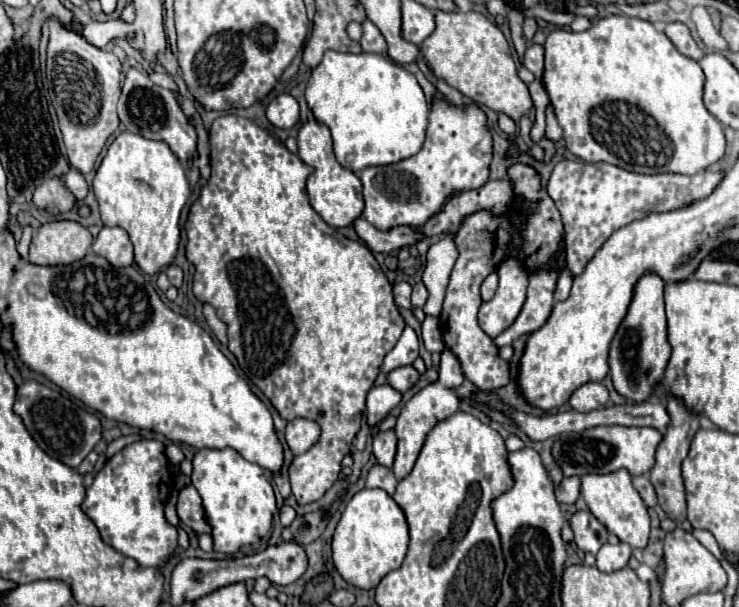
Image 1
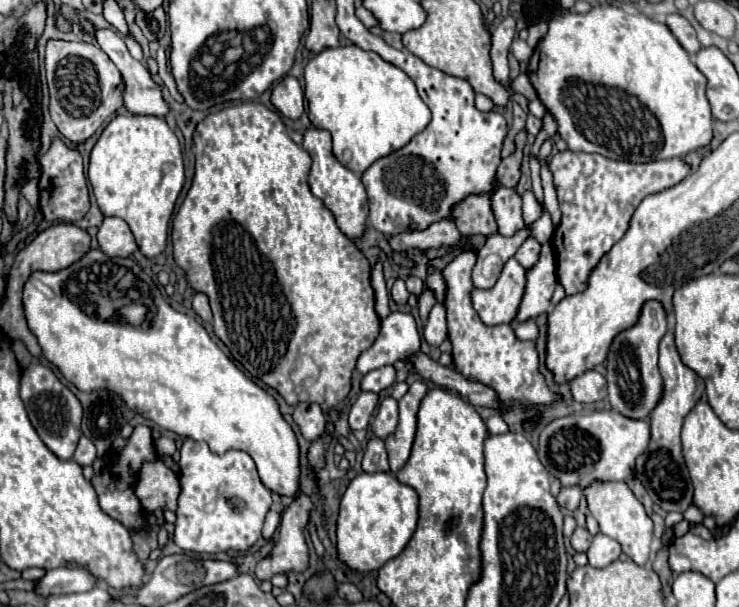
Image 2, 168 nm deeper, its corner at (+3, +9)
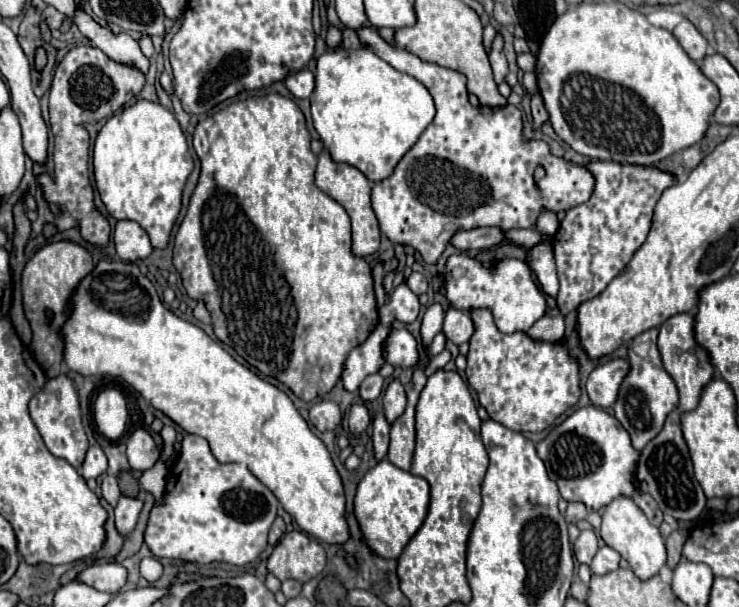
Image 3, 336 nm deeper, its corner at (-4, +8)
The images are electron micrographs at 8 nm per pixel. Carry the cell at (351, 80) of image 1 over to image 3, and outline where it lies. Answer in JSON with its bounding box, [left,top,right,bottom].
[311,48,435,182]

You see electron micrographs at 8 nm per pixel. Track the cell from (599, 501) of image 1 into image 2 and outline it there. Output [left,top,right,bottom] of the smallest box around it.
[584,481,652,565]

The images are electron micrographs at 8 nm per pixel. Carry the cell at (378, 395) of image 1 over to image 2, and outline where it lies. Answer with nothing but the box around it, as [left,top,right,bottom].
[348,391,378,431]

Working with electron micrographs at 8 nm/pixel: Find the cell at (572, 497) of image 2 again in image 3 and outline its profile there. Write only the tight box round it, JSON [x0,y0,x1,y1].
[565,502,587,522]

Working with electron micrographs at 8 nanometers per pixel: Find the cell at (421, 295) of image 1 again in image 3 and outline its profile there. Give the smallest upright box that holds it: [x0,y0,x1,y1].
[405,272,427,296]

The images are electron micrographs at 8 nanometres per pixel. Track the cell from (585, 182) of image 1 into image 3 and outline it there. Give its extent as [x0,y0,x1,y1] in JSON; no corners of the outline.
[553,160,677,314]

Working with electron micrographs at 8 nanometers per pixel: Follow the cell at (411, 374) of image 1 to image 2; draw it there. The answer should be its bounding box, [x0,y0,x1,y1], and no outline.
[362,365,396,393]

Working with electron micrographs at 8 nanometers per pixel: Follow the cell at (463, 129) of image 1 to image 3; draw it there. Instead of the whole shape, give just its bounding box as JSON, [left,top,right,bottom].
[357,26,595,264]

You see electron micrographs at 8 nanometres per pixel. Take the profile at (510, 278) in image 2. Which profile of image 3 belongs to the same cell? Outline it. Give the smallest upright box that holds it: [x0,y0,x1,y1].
[445,254,545,334]

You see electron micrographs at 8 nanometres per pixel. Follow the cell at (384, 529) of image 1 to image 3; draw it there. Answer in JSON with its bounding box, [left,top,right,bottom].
[353,460,429,560]

